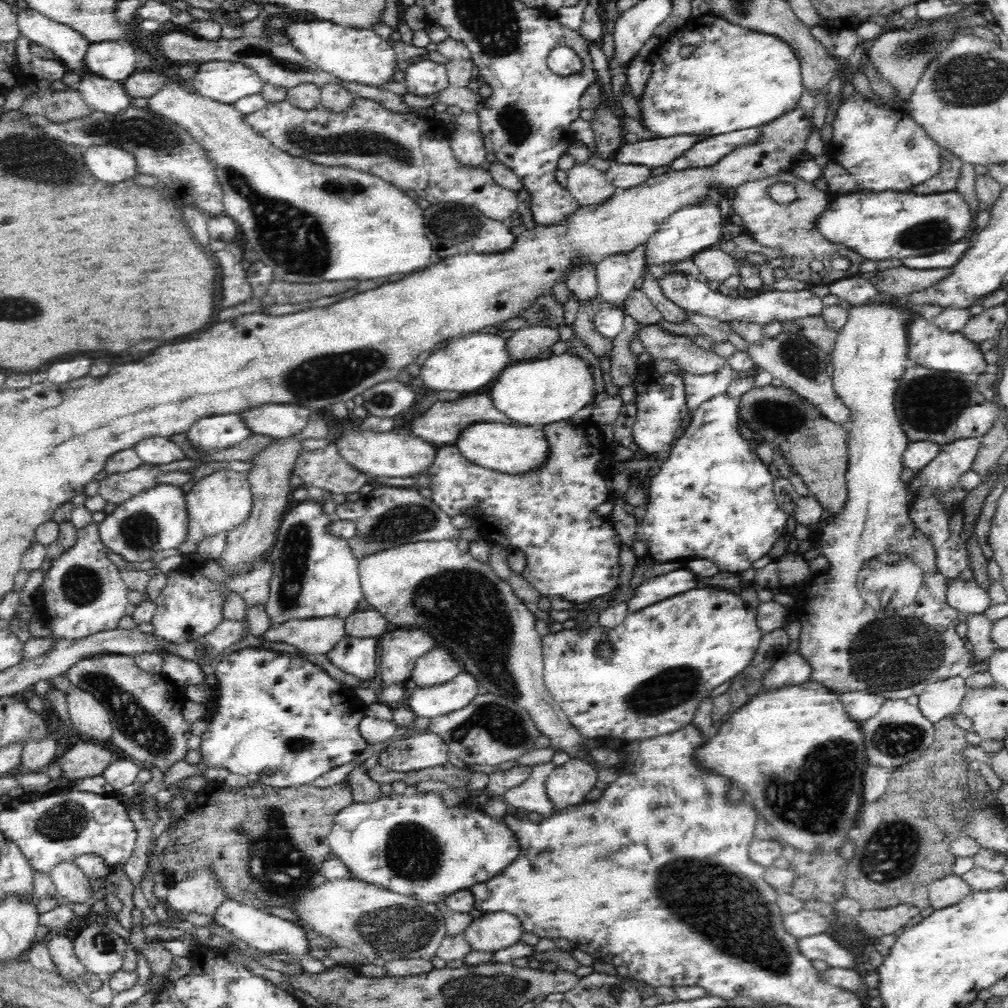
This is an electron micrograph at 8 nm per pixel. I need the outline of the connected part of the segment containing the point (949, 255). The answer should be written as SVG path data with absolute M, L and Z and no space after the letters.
M968 238L958 242L948 244L942 252L928 254L928 256L906 256L902 258L902 264L905 267L918 270L926 269L948 269L956 260L960 260L960 254L968 248Z

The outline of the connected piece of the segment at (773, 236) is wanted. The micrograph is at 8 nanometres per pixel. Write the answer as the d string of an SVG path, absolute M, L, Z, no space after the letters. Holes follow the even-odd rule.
M790 171L742 184L735 189L735 193L731 213L734 220L743 220L745 226L742 231L738 232L747 234L747 231L750 230L753 239L758 244L768 246L768 248L778 248L780 250L778 256L782 256L782 260L784 260L783 268L788 277L805 282L809 286L817 284L830 286L837 280L859 274L859 266L865 261L865 258L854 252L852 248L848 248L846 244L837 245L831 240L826 240L823 233L819 231L819 218L830 208L830 201L835 194L830 196L828 192L822 192L822 187L818 183L804 181ZM776 182L788 182L794 185L797 199L788 206L774 202L765 191ZM836 254L849 259L848 269L838 271L832 267L831 259ZM814 260L820 260L824 264L820 272L812 270L810 264Z

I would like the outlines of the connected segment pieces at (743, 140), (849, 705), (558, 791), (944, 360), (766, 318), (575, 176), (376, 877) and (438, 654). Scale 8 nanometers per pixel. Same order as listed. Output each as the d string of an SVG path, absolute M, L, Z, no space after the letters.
M758 127L709 136L709 139L689 148L684 156L673 160L669 167L674 171L713 167L731 152L742 149L743 146L758 144L761 136L761 129Z
M846 689L840 692L839 699L843 702L848 716L860 724L874 716L880 710L885 698L882 695L862 692L855 689Z
M572 757L562 766L554 766L552 772L548 774L545 787L552 805L560 811L573 805L583 804L586 801L585 796L595 788L596 781L597 770L592 767L588 759Z
M920 314L916 315L915 318L915 323L911 326L906 368L920 365L933 371L974 373L975 375L985 372L987 362L979 344L968 340L961 332L943 332L934 324L928 323L928 320Z
M670 271L662 274L658 278L663 293L674 304L677 304L684 310L691 310L698 314L705 314L716 318L719 322L728 322L732 320L754 322L758 325L764 325L773 321L782 323L794 318L804 318L804 316L818 316L824 308L822 299L810 291L810 288L797 290L796 292L784 292L781 290L770 291L761 290L755 296L748 298L730 298L720 293L720 291L711 290L706 285L706 280L702 278L693 278L682 271Z
M590 163L575 164L567 170L567 191L581 207L606 203L617 195L617 189L607 182L604 172Z
M414 792L412 796L377 793L369 802L352 802L340 809L330 822L330 832L325 837L332 855L340 859L349 874L368 884L376 885L420 900L434 903L446 900L452 893L471 889L477 884L500 874L520 852L516 833L503 821L490 818L482 809L470 810L468 802L447 806L438 793Z
M439 645L427 653L416 662L410 676L417 687L439 687L464 671L462 664L455 660L451 652Z

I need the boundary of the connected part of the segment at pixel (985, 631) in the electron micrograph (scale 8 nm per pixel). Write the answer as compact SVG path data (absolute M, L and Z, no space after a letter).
M980 612L980 614L968 615L966 624L968 628L966 639L972 643L974 661L981 660L988 664L990 656L995 651L995 643L991 639L994 621L990 620L984 612Z

